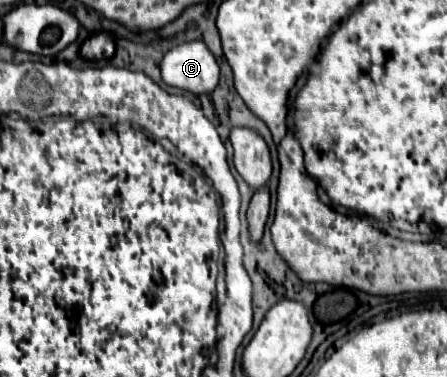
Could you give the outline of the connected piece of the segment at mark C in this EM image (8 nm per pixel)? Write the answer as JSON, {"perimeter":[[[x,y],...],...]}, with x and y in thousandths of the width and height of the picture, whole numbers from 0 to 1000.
{"perimeter":[[[454,106],[387,122],[360,164],[369,223],[436,249],[472,249],[490,218],[490,170]]]}

